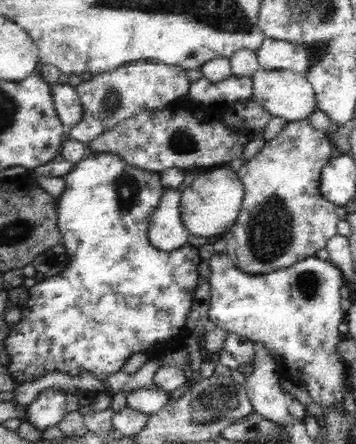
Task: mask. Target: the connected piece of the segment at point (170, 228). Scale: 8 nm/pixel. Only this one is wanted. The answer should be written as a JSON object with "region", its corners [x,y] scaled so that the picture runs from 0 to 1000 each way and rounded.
{"region":[[[469,426],[433,475],[416,525],[421,550],[433,561],[478,570],[525,552],[531,523],[514,509],[511,482],[503,480],[511,435],[497,426]]]}

